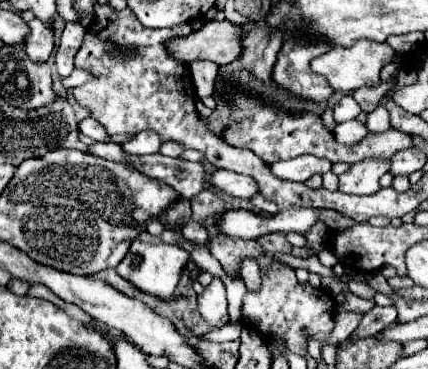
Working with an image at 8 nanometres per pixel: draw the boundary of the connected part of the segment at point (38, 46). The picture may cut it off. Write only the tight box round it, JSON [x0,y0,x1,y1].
[24,18,54,62]

